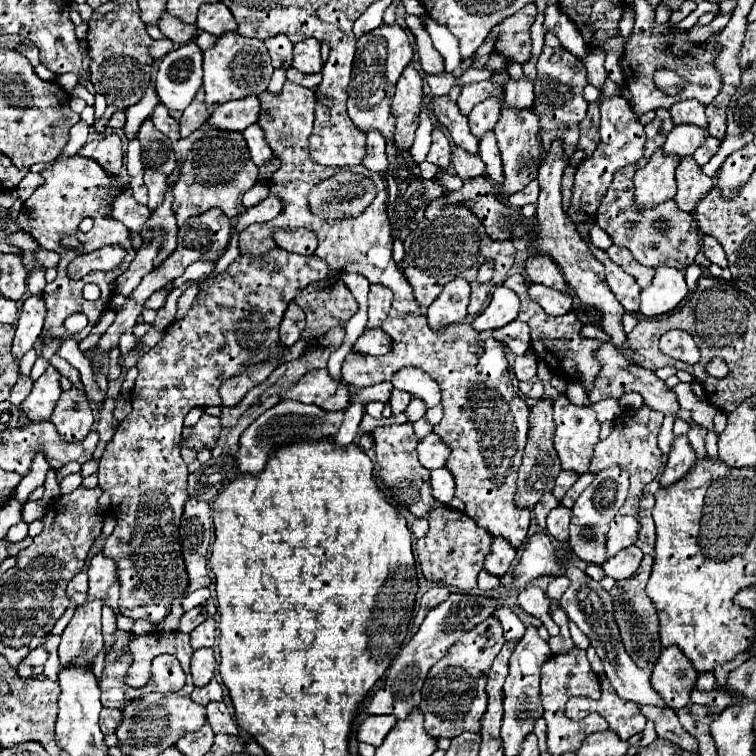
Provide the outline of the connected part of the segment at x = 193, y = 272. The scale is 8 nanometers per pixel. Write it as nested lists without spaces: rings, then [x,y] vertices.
[[[193,262],[193,264],[185,270],[185,274],[173,282],[173,288],[183,286],[187,280],[201,280],[201,278],[207,278],[207,276],[213,272],[213,268],[215,268],[213,262]]]

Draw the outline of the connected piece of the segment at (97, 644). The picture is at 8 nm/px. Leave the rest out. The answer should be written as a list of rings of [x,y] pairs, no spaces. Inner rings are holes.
[[[101,600],[85,602],[75,610],[73,620],[67,624],[61,644],[59,644],[59,662],[79,662],[79,666],[91,666],[97,654],[103,650],[101,634]]]

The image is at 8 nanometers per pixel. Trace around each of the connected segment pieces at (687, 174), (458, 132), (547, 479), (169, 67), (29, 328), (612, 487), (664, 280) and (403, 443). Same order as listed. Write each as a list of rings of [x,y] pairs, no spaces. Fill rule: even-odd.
[[[693,156],[681,158],[677,166],[677,194],[675,202],[685,210],[691,212],[697,202],[713,188],[713,180],[701,172]]]
[[[439,96],[439,98],[431,98],[431,108],[439,124],[449,132],[449,138],[455,146],[463,146],[471,154],[479,152],[479,142],[469,132],[467,116],[459,112],[457,102],[449,100],[449,96]]]
[[[551,398],[537,400],[529,410],[531,414],[529,414],[527,446],[523,454],[523,464],[519,466],[519,480],[517,480],[517,494],[515,494],[515,504],[525,506],[525,508],[535,506],[545,492],[551,492],[555,486],[555,478],[561,472],[561,462],[553,448],[553,402]]]
[[[195,42],[171,50],[155,74],[157,96],[169,110],[185,110],[203,82],[203,52]]]
[[[29,296],[23,302],[23,310],[17,320],[17,330],[13,338],[13,348],[11,354],[21,360],[27,350],[33,348],[35,340],[39,338],[43,330],[43,320],[45,320],[45,302],[41,296]]]
[[[609,468],[609,470],[601,470],[595,480],[591,482],[591,486],[579,496],[579,500],[573,506],[573,516],[571,516],[571,536],[569,536],[569,546],[571,550],[579,556],[579,560],[589,562],[589,564],[597,564],[601,566],[603,560],[607,562],[607,552],[605,552],[605,540],[607,540],[607,530],[609,530],[609,522],[613,520],[613,516],[617,514],[617,510],[623,506],[625,496],[629,490],[629,476],[625,468]]]
[[[655,268],[657,274],[653,284],[641,292],[641,316],[653,318],[667,314],[679,306],[679,302],[689,294],[683,270],[675,268]]]
[[[411,422],[405,424],[393,424],[393,426],[381,426],[373,430],[373,440],[375,440],[375,456],[377,464],[381,468],[381,478],[385,486],[391,490],[395,498],[399,498],[407,510],[421,518],[431,512],[435,500],[431,496],[431,486],[429,486],[429,472],[421,470],[421,464],[417,460],[417,436],[413,432]]]

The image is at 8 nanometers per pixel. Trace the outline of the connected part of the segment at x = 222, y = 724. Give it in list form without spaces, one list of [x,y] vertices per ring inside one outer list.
[[[209,702],[207,704],[207,722],[211,724],[215,734],[239,734],[239,728],[223,702]]]

